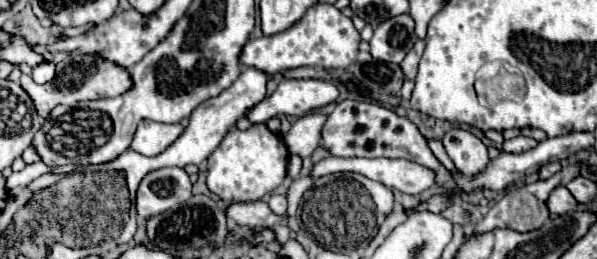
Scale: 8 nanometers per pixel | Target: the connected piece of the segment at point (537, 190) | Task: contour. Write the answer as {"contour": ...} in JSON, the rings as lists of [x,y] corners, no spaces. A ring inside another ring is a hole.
{"contour":[[[568,163],[560,173],[552,175],[550,179],[546,181],[534,181],[530,185],[524,185],[522,189],[514,189],[514,191],[508,191],[502,195],[500,201],[496,201],[488,215],[474,225],[474,233],[484,233],[484,231],[492,231],[492,229],[498,229],[498,227],[508,227],[508,229],[514,229],[514,231],[520,231],[520,233],[526,233],[526,231],[532,231],[532,229],[540,229],[540,225],[544,225],[550,217],[550,211],[546,209],[546,199],[550,195],[550,191],[558,185],[566,185],[568,181],[572,181],[574,177],[578,175],[578,165],[576,163]],[[514,193],[514,197],[512,197]]]}

